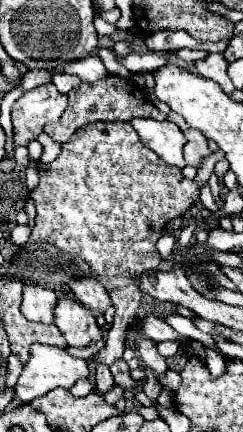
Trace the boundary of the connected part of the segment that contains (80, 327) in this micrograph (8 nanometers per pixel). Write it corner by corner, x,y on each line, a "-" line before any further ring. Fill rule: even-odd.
70,297
58,299
54,325
60,329
70,347
86,347
92,341
102,339
102,329
96,325
94,313

